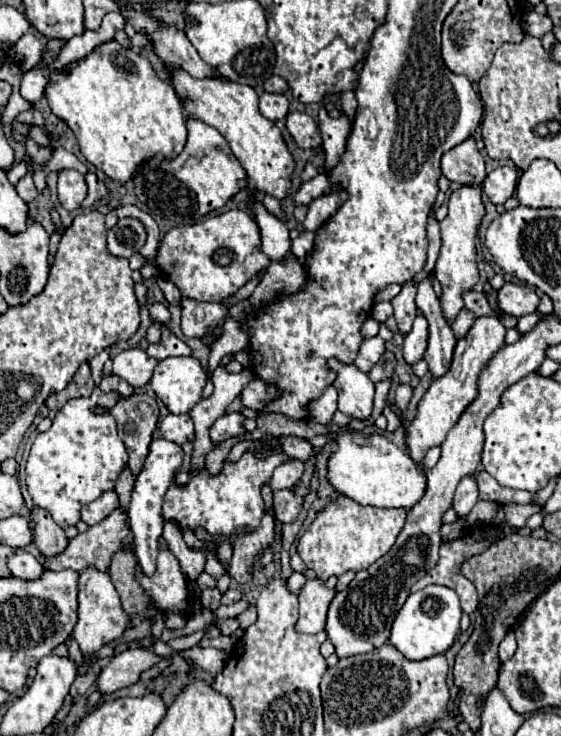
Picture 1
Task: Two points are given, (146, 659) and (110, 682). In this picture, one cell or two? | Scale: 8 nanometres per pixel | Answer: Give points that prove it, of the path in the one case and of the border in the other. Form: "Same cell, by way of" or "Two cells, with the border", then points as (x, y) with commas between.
Same cell, by way of (128, 672)

